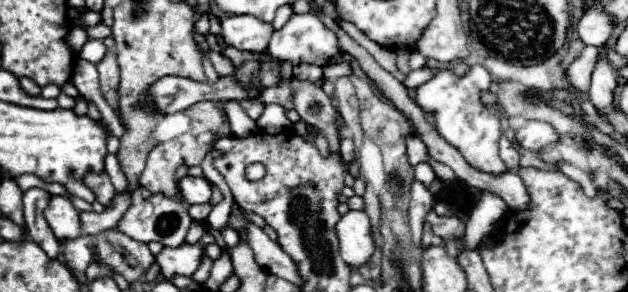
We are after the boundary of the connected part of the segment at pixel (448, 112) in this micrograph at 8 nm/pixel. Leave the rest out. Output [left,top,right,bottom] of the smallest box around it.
[415,66,507,174]

